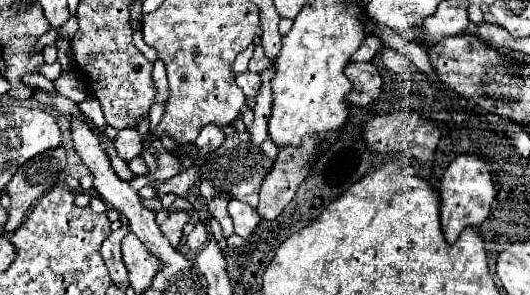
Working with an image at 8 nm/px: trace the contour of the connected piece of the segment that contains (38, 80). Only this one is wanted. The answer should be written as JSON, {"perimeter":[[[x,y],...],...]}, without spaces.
{"perimeter":[[[30,74],[24,82],[28,82],[28,86],[36,86],[36,88],[42,88],[42,90],[46,90],[46,92],[50,92],[50,94],[54,94],[56,92],[56,88],[54,88],[54,84],[46,78],[46,76],[42,76],[42,74]]]}

